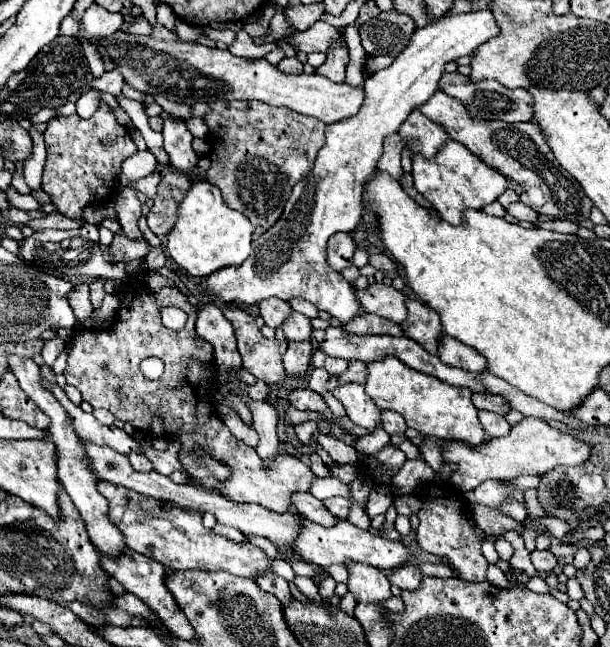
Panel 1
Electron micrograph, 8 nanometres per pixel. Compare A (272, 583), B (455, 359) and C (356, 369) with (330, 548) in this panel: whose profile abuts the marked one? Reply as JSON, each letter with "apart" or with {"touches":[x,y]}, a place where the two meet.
{"A":"apart","B":"apart","C":"apart"}

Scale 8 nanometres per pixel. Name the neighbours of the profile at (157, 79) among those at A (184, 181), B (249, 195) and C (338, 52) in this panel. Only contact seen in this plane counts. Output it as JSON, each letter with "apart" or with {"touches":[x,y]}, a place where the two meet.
{"A":"apart","B":{"touches":[271,105]},"C":{"touches":[329,79]}}

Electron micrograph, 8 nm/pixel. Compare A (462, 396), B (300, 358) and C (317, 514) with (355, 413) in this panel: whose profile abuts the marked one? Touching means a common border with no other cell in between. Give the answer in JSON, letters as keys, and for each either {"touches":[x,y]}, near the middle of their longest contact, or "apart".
{"A":{"touches":[371,399]},"B":"apart","C":"apart"}

